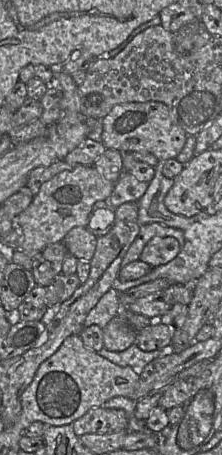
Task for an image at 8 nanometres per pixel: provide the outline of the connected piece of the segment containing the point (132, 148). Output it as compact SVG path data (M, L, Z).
M157 101L127 102L114 106L102 121L102 143L120 152L148 152L159 161L176 158L188 134L177 124L170 108Z

